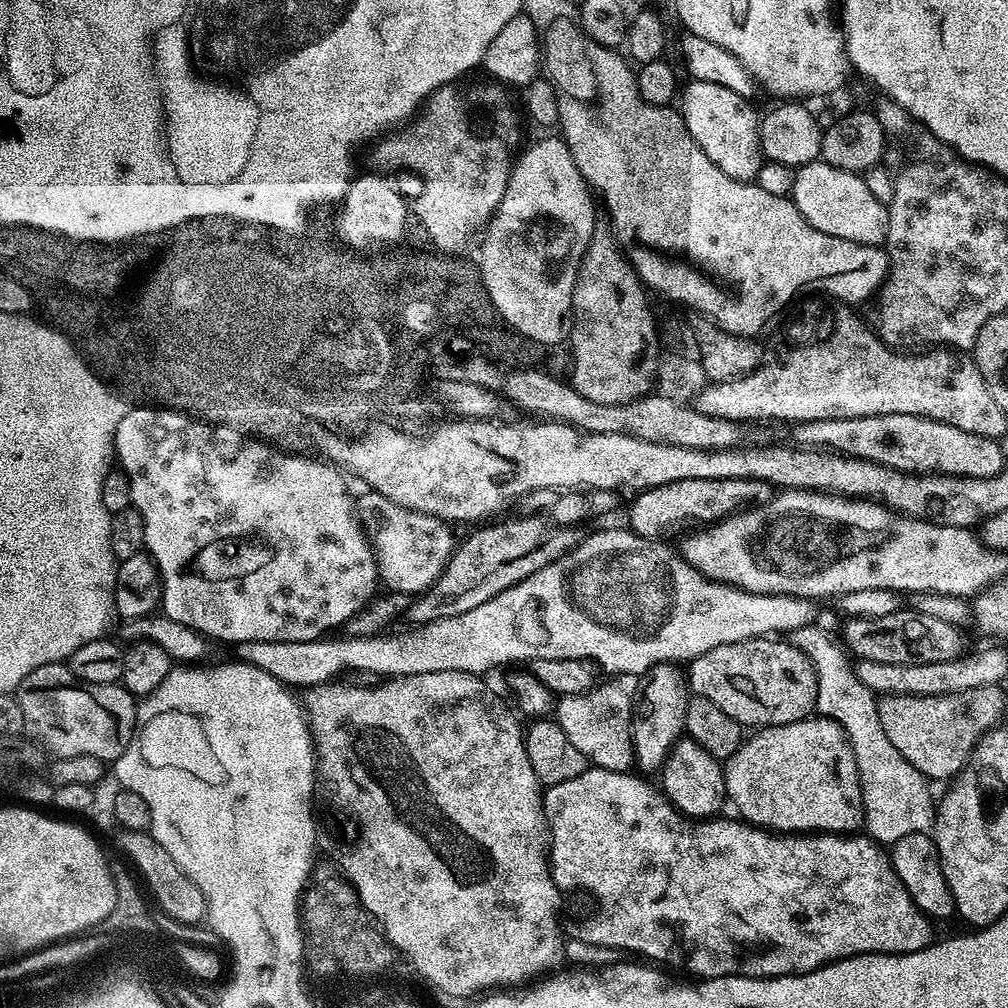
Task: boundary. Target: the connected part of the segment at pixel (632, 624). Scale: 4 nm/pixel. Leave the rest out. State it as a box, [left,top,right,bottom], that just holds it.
[235,526,818,690]

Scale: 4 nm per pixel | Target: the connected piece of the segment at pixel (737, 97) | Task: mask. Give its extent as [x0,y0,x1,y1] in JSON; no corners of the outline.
[678,79,762,181]

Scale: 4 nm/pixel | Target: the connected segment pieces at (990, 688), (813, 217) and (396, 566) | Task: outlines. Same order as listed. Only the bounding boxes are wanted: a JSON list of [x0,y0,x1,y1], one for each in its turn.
[[878,684,1006,781],[791,159,888,245],[358,490,454,594]]

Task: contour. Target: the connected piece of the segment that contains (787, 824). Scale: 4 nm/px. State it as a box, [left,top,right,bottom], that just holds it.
[724,715,864,834]

